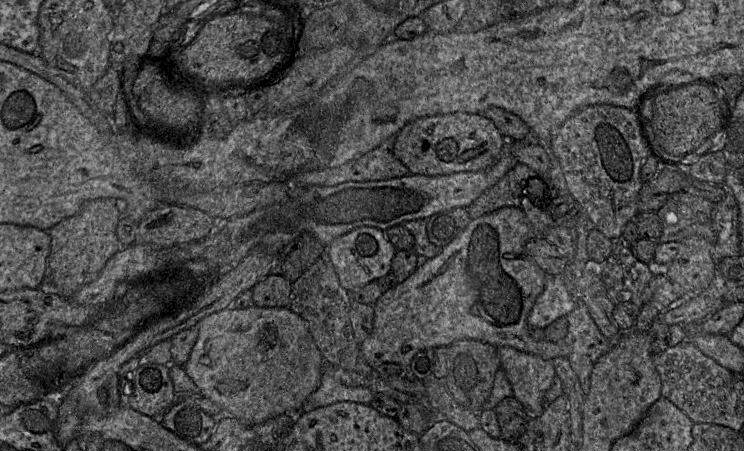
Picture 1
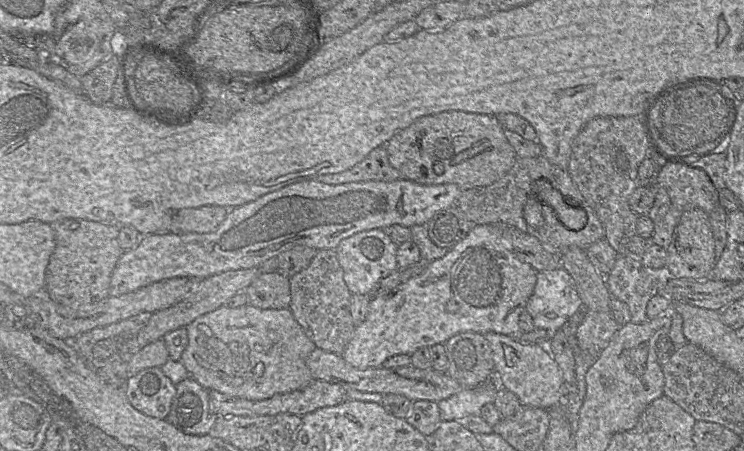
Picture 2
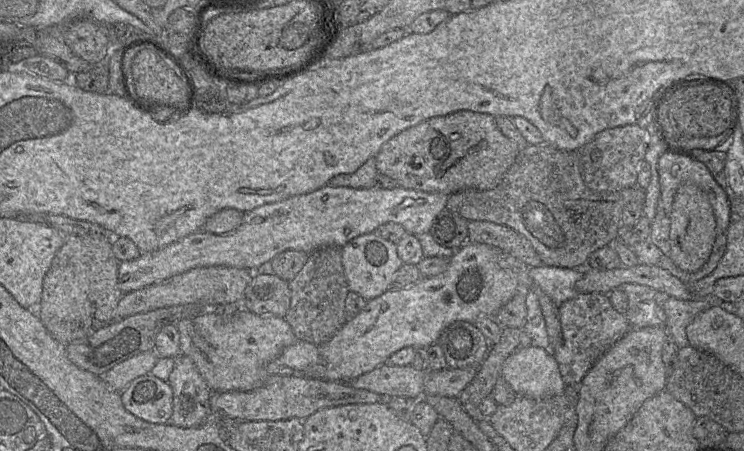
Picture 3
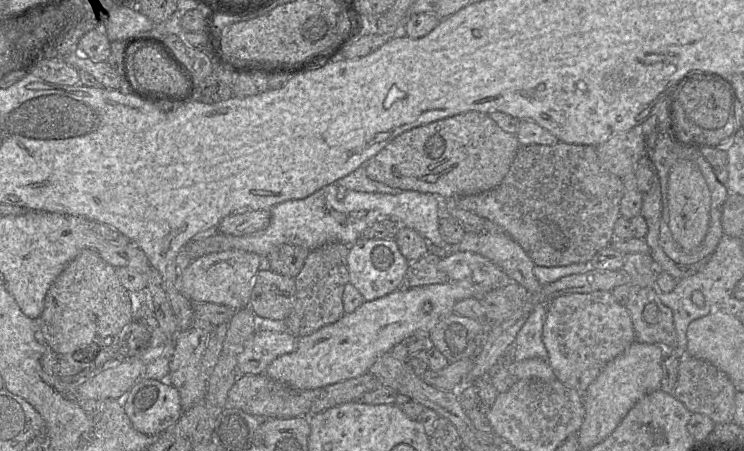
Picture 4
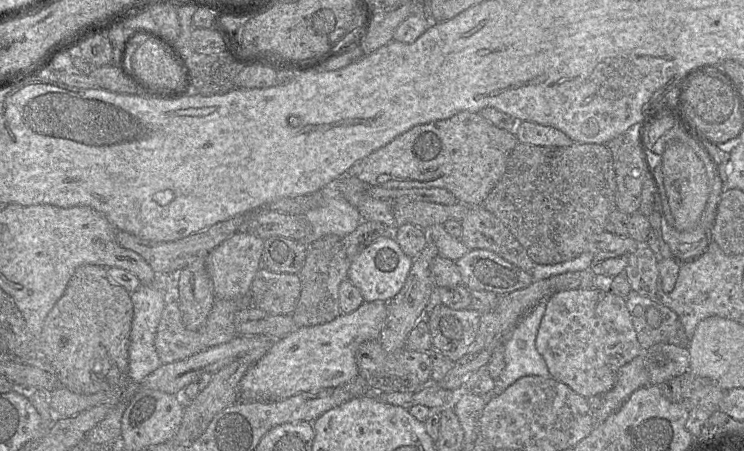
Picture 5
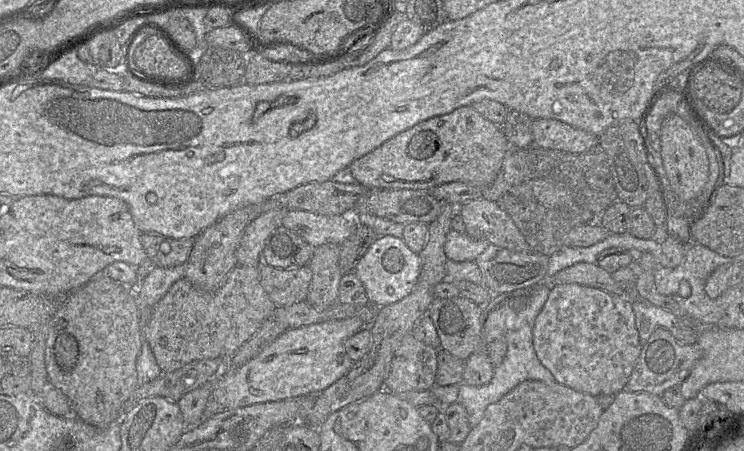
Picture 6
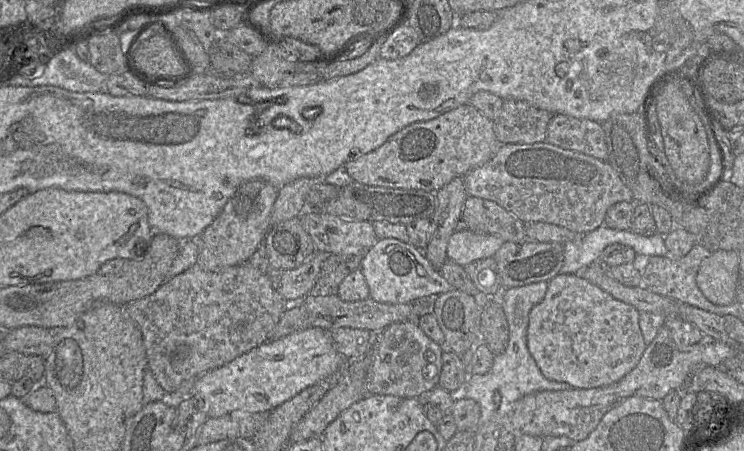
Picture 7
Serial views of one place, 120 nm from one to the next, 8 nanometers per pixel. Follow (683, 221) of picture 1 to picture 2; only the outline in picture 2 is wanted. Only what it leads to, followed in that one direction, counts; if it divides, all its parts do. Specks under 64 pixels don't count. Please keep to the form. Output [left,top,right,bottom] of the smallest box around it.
[647,163,728,263]

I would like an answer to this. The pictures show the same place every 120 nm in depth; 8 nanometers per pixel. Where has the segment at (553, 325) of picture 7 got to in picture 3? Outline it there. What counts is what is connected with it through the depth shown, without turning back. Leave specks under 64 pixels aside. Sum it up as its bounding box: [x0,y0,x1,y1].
[552,292,631,387]

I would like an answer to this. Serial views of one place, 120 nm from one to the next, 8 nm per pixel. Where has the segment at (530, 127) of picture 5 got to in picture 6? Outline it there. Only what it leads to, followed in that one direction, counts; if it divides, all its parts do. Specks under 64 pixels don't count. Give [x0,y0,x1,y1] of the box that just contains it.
[532,118,599,154]

